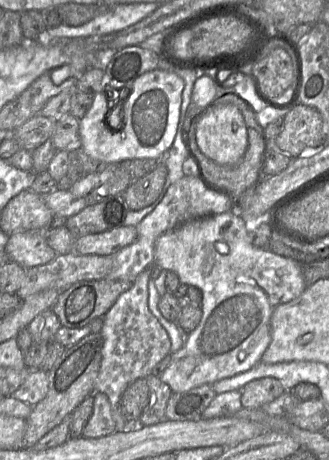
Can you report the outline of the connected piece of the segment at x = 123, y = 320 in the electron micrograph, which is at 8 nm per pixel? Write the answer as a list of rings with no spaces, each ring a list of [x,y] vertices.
[[[150,268],[136,277],[132,287],[122,293],[104,315],[104,323],[100,331],[103,337],[103,350],[96,391],[108,397],[116,432],[128,433],[144,427],[140,417],[137,421],[127,421],[124,418],[121,412],[121,396],[130,383],[151,375],[154,367],[171,353],[169,335],[148,307],[150,277]]]

